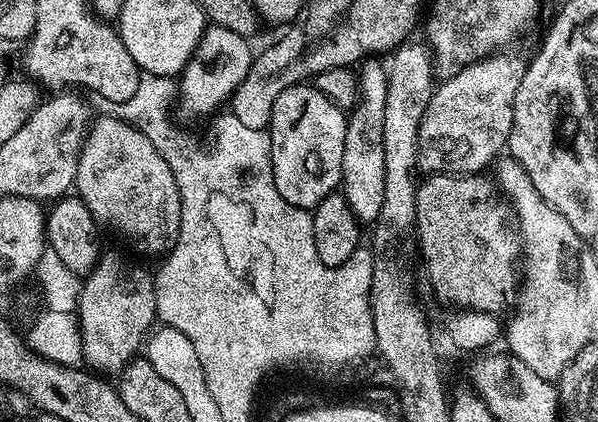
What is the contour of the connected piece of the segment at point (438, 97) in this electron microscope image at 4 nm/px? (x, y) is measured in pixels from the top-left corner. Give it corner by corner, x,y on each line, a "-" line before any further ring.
502,48
479,61
466,65
450,78
443,79
436,87
425,108
424,120
418,133
419,149
423,152
422,165
426,171
435,173
481,173
486,166
499,157
498,152
509,145
514,119
516,92
524,72
529,66
529,55
518,50

